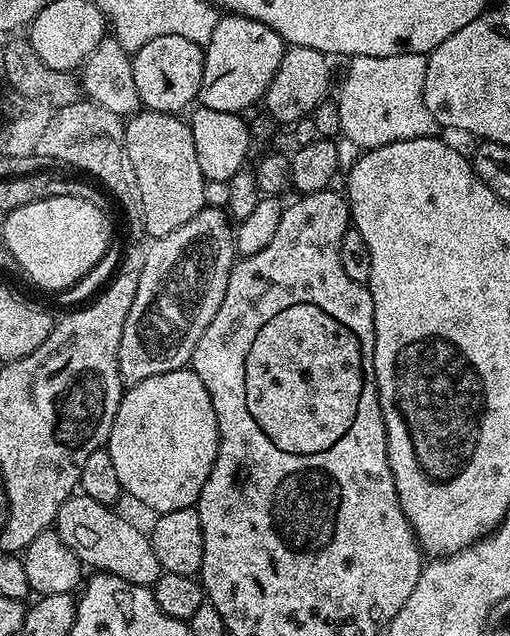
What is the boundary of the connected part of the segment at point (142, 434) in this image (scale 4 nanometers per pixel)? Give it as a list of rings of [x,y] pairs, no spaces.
[[[186,366],[183,368],[176,368],[170,372],[164,372],[163,374],[155,374],[151,378],[143,378],[143,382],[139,382],[138,384],[124,389],[121,401],[119,402],[119,410],[115,414],[115,422],[111,426],[107,451],[111,454],[111,462],[115,465],[115,474],[119,474],[119,482],[121,483],[122,489],[124,489],[128,495],[130,492],[143,507],[150,508],[153,514],[160,514],[162,512],[170,512],[171,510],[192,508],[196,505],[199,494],[203,490],[203,486],[207,482],[207,478],[215,466],[215,458],[217,457],[220,441],[221,435],[217,429],[215,406],[207,394],[207,386],[203,386],[199,374],[195,374],[192,367]]]

